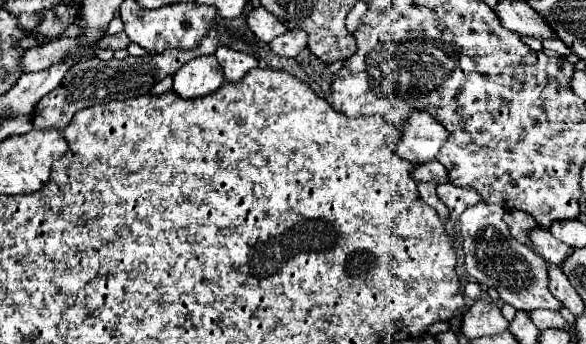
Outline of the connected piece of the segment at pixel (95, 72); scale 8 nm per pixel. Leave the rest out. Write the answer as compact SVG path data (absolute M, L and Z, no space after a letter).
M205 36L201 40L201 44L195 50L181 50L181 48L171 48L165 50L161 54L147 54L141 58L129 56L125 60L99 60L99 58L89 58L83 60L75 66L71 66L65 74L65 78L61 80L61 86L57 86L57 90L51 90L49 94L45 94L45 98L41 98L41 102L37 102L35 110L33 110L33 126L37 130L43 128L57 128L63 130L73 114L77 110L95 106L95 104L107 104L113 100L127 100L133 96L143 96L149 94L149 90L163 80L165 76L173 76L185 62L189 62L195 56L203 56L203 54L215 54L219 46L219 40L213 36Z

